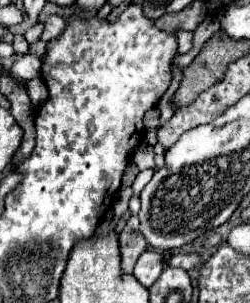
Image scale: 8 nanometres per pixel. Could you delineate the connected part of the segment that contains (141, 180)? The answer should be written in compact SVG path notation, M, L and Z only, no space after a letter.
M145 169L145 171L139 171L139 175L137 175L135 183L133 183L133 193L135 193L135 195L139 195L139 193L141 193L141 189L143 189L143 187L151 181L153 173L155 173L155 169Z

